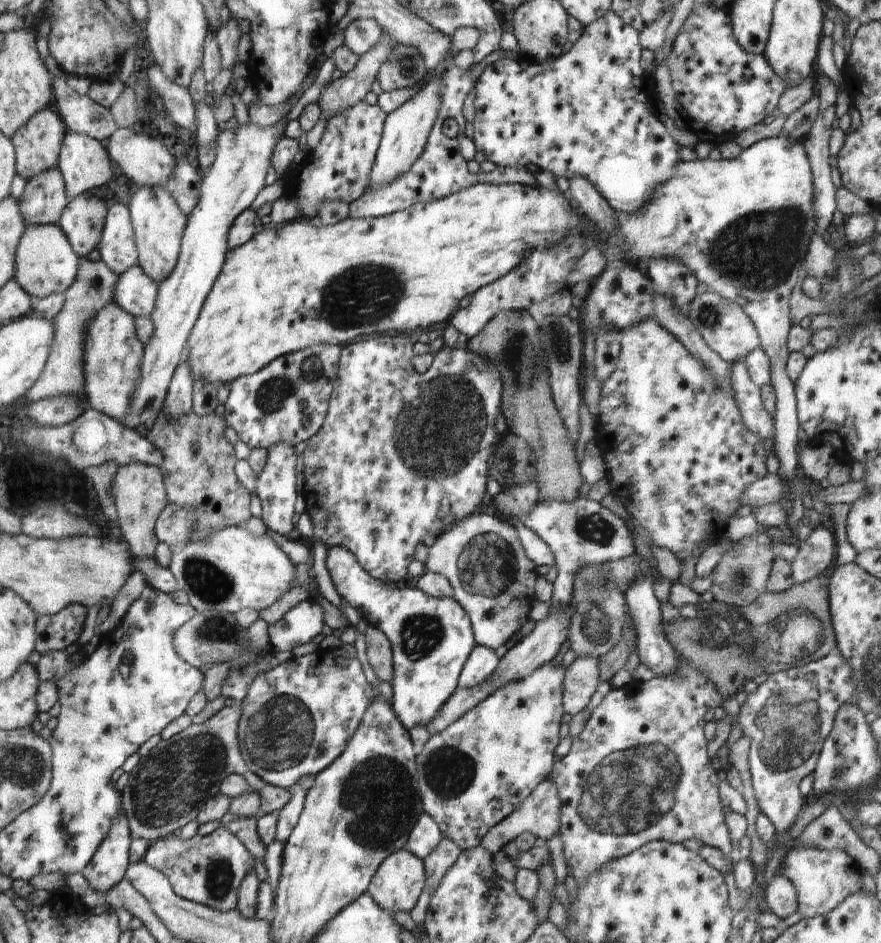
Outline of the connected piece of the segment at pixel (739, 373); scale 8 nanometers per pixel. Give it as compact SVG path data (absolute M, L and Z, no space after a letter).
M743 361L731 367L731 386L744 426L752 434L768 439L774 431L773 416L768 414L761 399L761 387L756 386L748 376Z

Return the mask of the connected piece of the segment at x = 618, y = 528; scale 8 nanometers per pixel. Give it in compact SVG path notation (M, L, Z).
M586 495L572 501L539 501L520 519L550 547L558 567L553 582L550 606L566 609L573 598L573 584L580 569L592 565L617 561L635 553L634 534L628 531L624 520L601 503L588 499Z

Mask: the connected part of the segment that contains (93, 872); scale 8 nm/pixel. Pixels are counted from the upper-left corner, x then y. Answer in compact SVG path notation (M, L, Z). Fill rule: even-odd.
M123 811L111 822L111 830L96 849L92 860L81 872L86 885L100 892L110 891L126 875L134 838L130 838L130 824Z

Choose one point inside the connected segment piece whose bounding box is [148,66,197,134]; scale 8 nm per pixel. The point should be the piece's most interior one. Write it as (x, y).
(177, 100)

